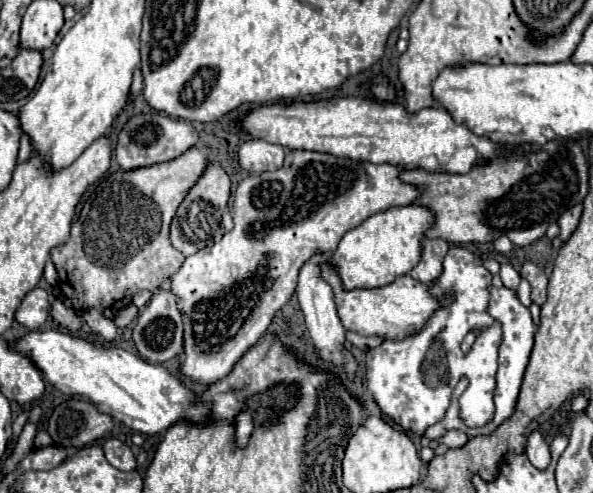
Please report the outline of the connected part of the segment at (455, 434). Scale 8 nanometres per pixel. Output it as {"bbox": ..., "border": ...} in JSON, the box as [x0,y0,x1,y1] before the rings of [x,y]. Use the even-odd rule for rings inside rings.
{"bbox":[440,430,468,448],"border":[[[448,430],[448,432],[440,438],[440,442],[446,444],[448,448],[460,448],[460,446],[466,444],[466,440],[468,440],[468,436],[466,436],[462,430]]]}

